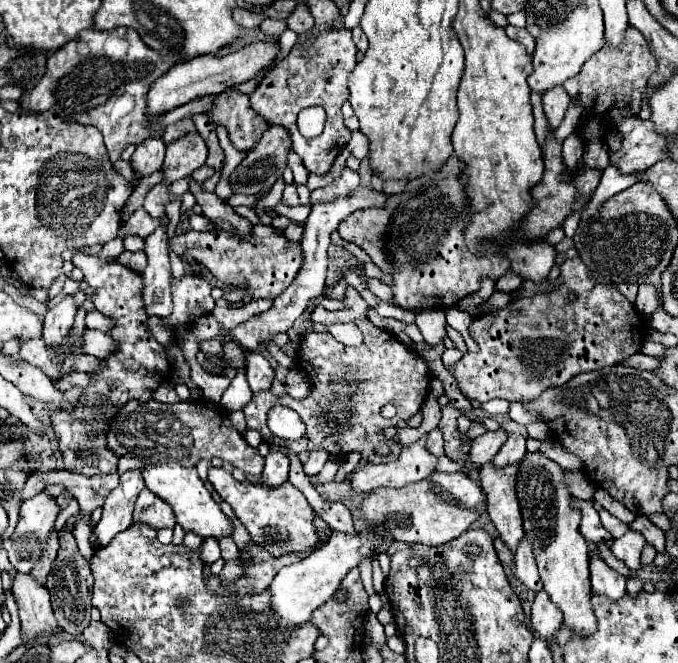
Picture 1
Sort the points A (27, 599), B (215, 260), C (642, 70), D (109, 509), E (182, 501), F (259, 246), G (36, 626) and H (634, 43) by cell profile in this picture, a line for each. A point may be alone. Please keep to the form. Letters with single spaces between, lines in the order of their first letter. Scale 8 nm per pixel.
A G
B F
C H
D
E

